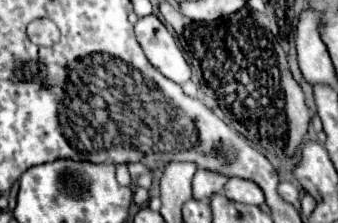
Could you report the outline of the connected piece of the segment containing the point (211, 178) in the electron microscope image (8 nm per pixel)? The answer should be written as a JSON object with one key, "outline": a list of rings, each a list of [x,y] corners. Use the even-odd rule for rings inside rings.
{"outline":[[[198,169],[192,181],[192,191],[194,191],[194,199],[202,201],[202,199],[210,199],[210,195],[214,193],[222,193],[222,187],[226,185],[228,177],[220,175],[220,173],[212,173],[206,169]]]}

